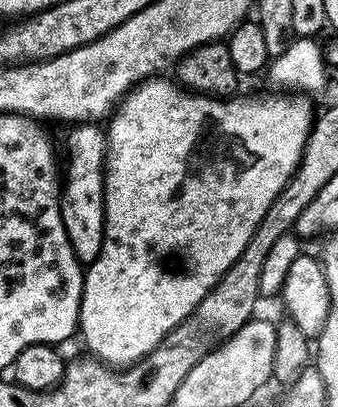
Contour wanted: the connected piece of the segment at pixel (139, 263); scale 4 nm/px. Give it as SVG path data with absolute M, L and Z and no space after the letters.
M158 75L142 81L135 86L117 106L112 117L107 121L105 134L105 238L103 247L94 261L88 262L83 276L85 282L81 288L81 324L80 336L85 336L85 345L90 354L98 361L110 367L128 367L144 361L146 355L163 344L165 336L186 319L194 316L197 304L213 290L215 283L243 255L243 247L251 243L255 227L267 215L267 207L275 203L279 191L287 185L291 175L297 169L305 150L309 133L313 130L315 108L312 100L302 99L297 95L273 95L277 97L245 97L234 95L228 99L205 97L182 87L176 80L164 81Z

